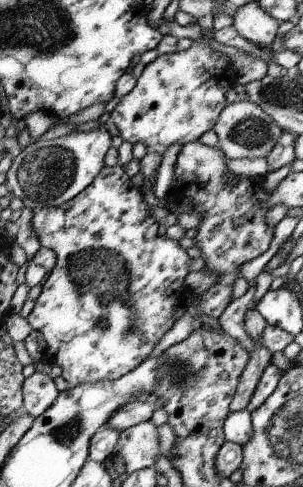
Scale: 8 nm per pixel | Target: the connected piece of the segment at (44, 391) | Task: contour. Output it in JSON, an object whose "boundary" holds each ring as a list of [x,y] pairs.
{"boundary":[[[42,373],[25,378],[22,385],[22,409],[31,417],[39,417],[59,395],[53,379]]]}

